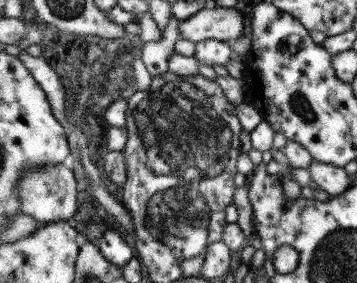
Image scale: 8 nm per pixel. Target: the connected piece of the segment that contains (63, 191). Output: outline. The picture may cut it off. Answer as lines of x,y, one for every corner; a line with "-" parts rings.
69,163
49,164
49,166
43,166
39,170
29,172
21,180
18,189
18,193
21,194
21,201
23,201
23,208
21,208
23,215
31,216
42,224
73,221
77,217
77,208
81,204
82,191

